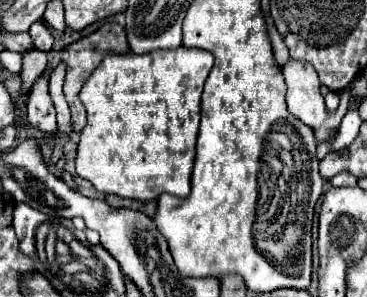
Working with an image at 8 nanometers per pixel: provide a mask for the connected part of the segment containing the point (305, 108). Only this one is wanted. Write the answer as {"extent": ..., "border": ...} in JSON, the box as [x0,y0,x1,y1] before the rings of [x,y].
{"extent":[280,59,350,141],"border":[[[288,59],[288,61],[280,67],[280,73],[282,73],[282,77],[284,77],[286,85],[288,85],[288,93],[286,93],[288,111],[290,111],[294,117],[298,117],[302,123],[306,123],[308,127],[314,129],[316,141],[324,141],[326,137],[330,137],[330,135],[338,129],[344,113],[348,111],[350,86],[340,91],[338,111],[336,111],[334,115],[328,115],[328,113],[326,113],[326,107],[324,107],[324,97],[320,95],[320,81],[318,81],[316,71],[314,71],[314,67],[312,67],[310,63],[306,63],[306,61],[296,61],[296,59]]]}

